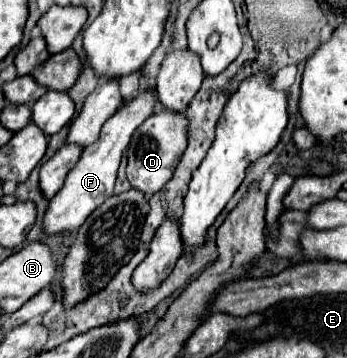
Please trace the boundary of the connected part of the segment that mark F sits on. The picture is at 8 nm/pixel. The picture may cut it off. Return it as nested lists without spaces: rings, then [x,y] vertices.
[[[145,88],[135,98],[127,100],[115,112],[115,116],[111,116],[107,120],[107,124],[103,124],[99,140],[95,144],[89,144],[83,150],[83,156],[79,158],[75,168],[69,172],[63,188],[49,202],[49,208],[45,212],[45,220],[43,220],[45,222],[45,230],[49,234],[55,234],[55,232],[75,232],[87,220],[87,216],[99,204],[103,204],[105,198],[109,198],[113,194],[113,186],[115,186],[115,178],[117,178],[117,168],[119,168],[123,150],[127,148],[131,134],[153,114],[157,104],[159,104],[159,100],[155,100],[155,88]]]

